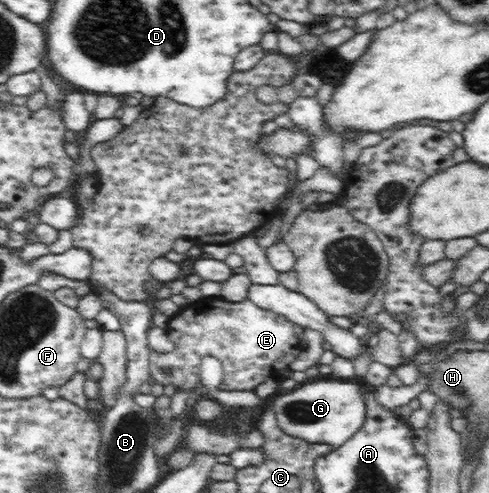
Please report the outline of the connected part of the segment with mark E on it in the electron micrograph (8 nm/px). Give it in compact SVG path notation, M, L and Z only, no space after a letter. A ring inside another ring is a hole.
M202 298L169 317L165 331L175 348L159 352L149 346L149 373L153 383L163 387L174 386L180 392L198 392L202 386L199 369L209 363L209 357L217 358L219 368L224 370L225 377L220 380L219 389L254 390L265 378L282 379L280 372L289 368L289 364L304 350L298 343L296 325L292 321L246 299L230 302L224 298ZM164 364L174 368L170 376L160 374L160 366Z

